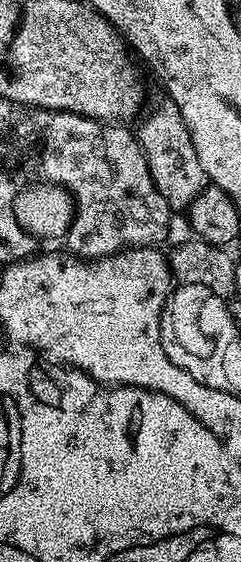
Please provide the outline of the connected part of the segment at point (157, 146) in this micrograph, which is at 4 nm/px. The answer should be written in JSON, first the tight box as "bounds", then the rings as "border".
{"bounds":[137,99,209,211],"border":[[[163,99],[163,102],[145,117],[138,122],[140,125],[137,136],[141,151],[145,155],[145,163],[149,167],[149,175],[157,191],[161,191],[161,199],[165,199],[171,210],[187,211],[209,184],[205,167],[201,167],[201,159],[197,159],[197,147],[193,147],[189,127],[185,127],[177,107],[170,99]]]}

